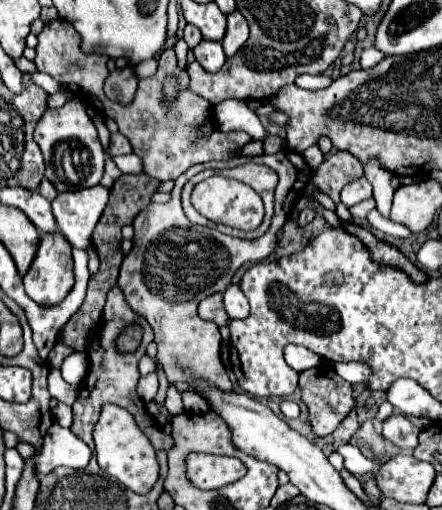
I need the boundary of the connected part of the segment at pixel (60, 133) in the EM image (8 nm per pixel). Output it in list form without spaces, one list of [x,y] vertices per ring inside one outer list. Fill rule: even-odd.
[[[71,99],[59,109],[47,109],[35,127],[35,141],[41,147],[47,171],[45,177],[55,185],[57,191],[79,191],[95,187],[103,177],[105,153],[97,137],[97,129],[87,115],[87,105],[79,99]],[[65,157],[69,159],[69,169],[65,169]]]

